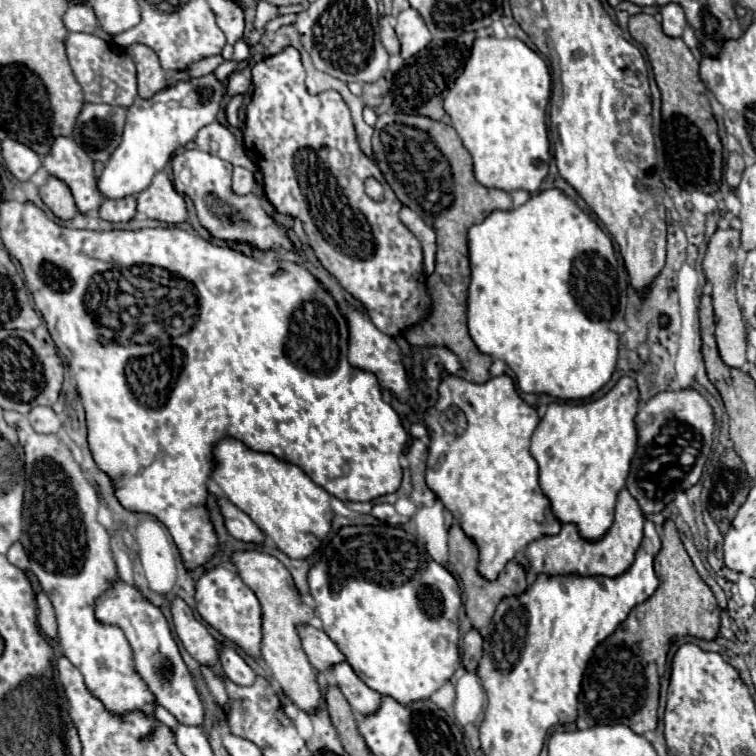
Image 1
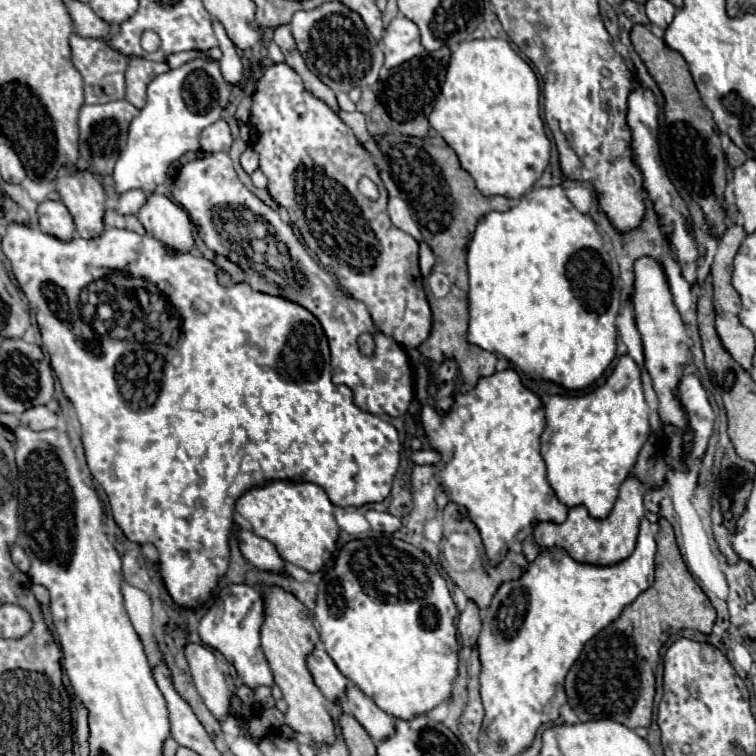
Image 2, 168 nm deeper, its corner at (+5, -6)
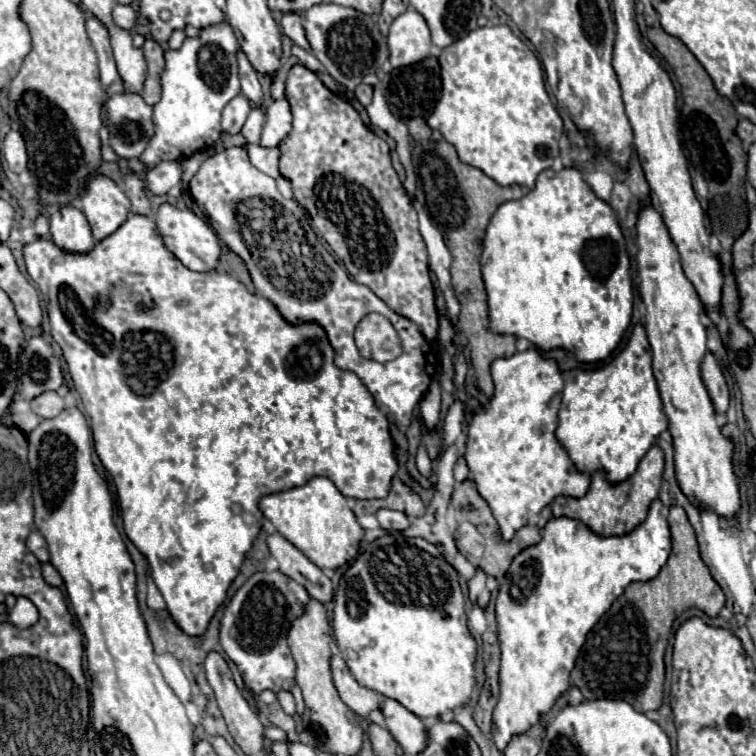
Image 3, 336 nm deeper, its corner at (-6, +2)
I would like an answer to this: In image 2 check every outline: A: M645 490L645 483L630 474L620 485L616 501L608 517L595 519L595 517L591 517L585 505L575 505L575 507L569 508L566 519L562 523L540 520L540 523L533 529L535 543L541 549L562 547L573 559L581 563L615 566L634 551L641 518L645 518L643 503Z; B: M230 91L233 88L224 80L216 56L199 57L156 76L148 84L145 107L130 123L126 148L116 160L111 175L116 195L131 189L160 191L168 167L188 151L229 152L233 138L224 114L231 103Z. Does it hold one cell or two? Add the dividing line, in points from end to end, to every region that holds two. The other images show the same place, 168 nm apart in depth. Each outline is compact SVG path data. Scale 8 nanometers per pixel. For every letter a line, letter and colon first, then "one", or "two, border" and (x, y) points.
A: one
B: two, border (223, 117), (212, 122), (199, 135), (198, 142), (202, 152)

